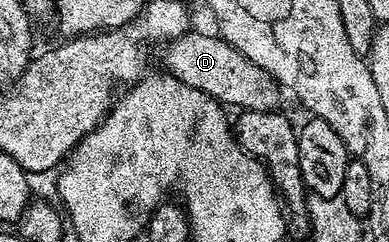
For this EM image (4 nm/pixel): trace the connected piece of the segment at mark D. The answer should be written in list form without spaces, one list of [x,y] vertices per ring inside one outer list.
[[[191,30],[169,41],[166,48],[165,71],[180,82],[198,88],[223,106],[248,112],[268,112],[279,107],[279,85],[256,62],[232,47],[221,35],[209,36],[206,32]]]

